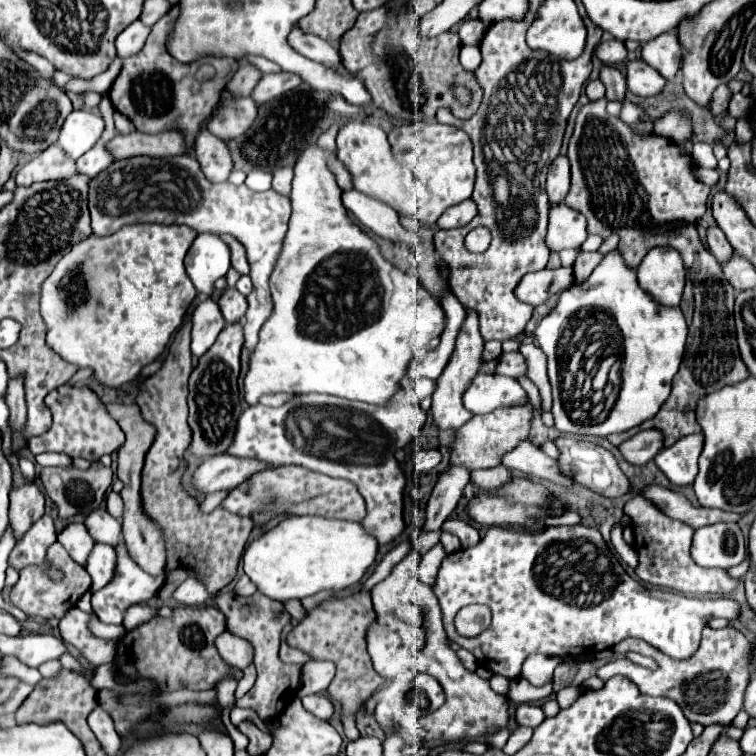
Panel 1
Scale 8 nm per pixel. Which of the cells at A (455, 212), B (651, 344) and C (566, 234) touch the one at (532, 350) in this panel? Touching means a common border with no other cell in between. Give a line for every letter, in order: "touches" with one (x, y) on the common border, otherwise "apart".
A: apart
B: touches (547, 374)
C: apart

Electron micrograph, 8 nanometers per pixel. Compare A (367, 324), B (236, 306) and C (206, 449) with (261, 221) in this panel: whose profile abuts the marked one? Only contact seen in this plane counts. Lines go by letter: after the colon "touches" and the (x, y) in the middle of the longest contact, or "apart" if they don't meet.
A: touches (271, 274)
B: touches (246, 310)
C: touches (242, 334)

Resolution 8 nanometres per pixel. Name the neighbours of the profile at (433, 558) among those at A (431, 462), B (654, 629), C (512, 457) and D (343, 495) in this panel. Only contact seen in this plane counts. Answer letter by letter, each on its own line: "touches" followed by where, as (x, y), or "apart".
A: apart
B: touches (437, 570)
C: apart
D: apart

